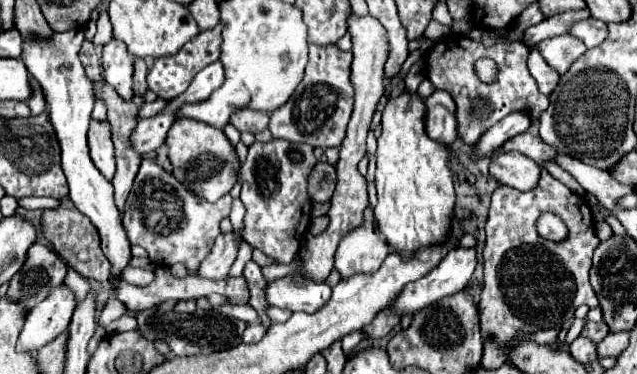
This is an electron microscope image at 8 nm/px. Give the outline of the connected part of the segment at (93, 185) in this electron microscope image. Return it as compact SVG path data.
M83 31L53 33L51 43L25 43L21 59L25 61L31 77L37 81L37 85L45 95L49 121L55 129L61 147L61 165L69 183L69 199L97 227L101 235L101 249L105 257L111 261L111 273L117 275L123 271L123 267L127 267L131 259L131 249L121 225L121 215L113 201L113 185L99 173L99 169L93 165L89 157L87 129L95 99L93 99L93 85L85 75L81 61L77 57L81 43L83 43Z

